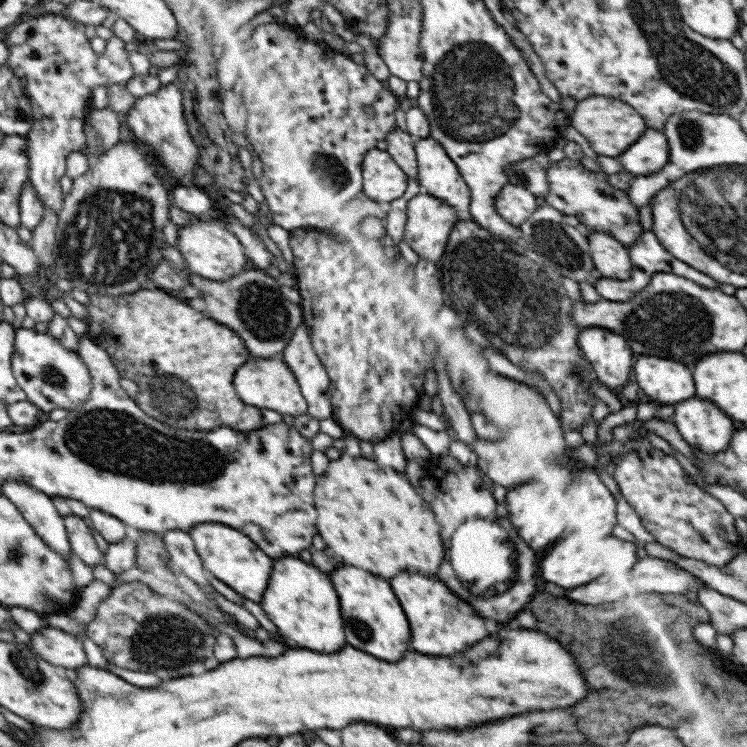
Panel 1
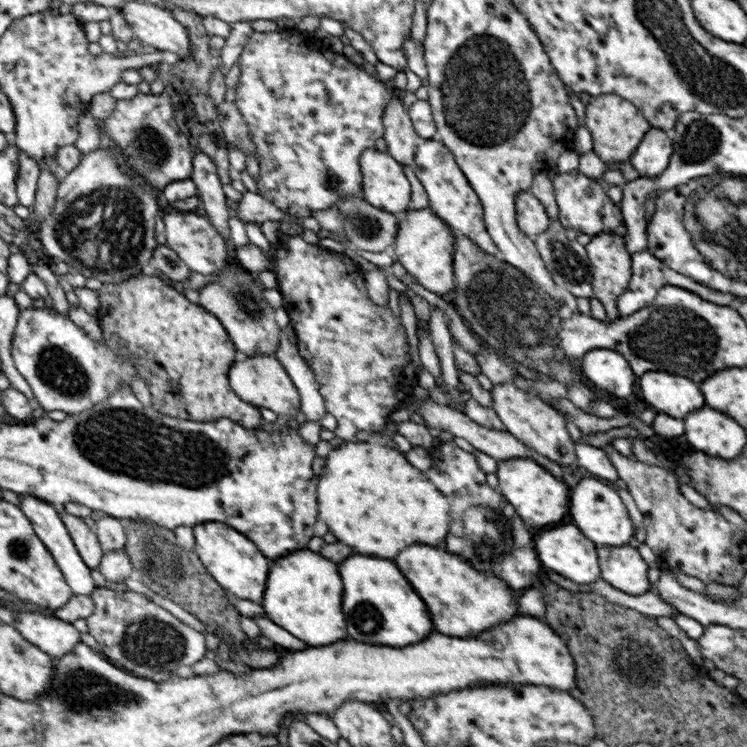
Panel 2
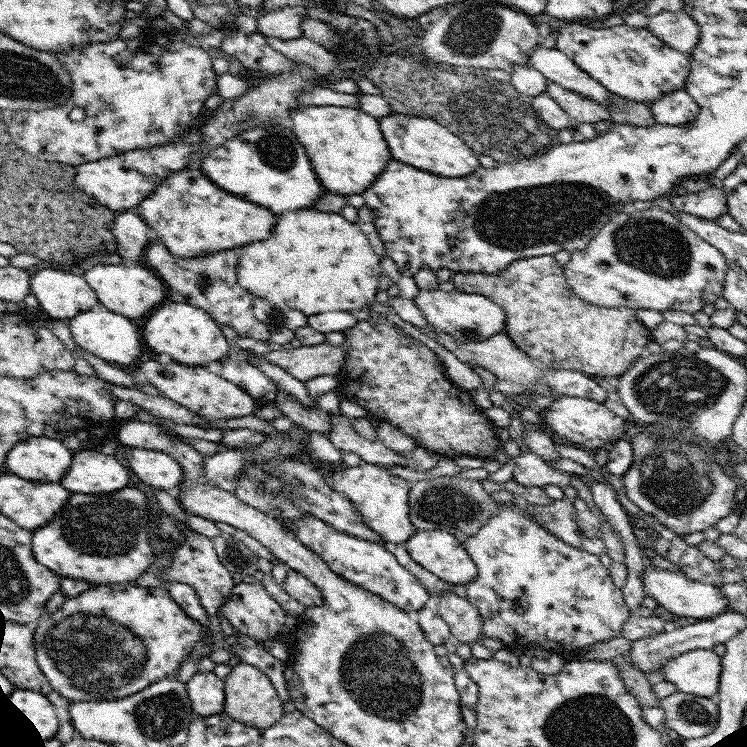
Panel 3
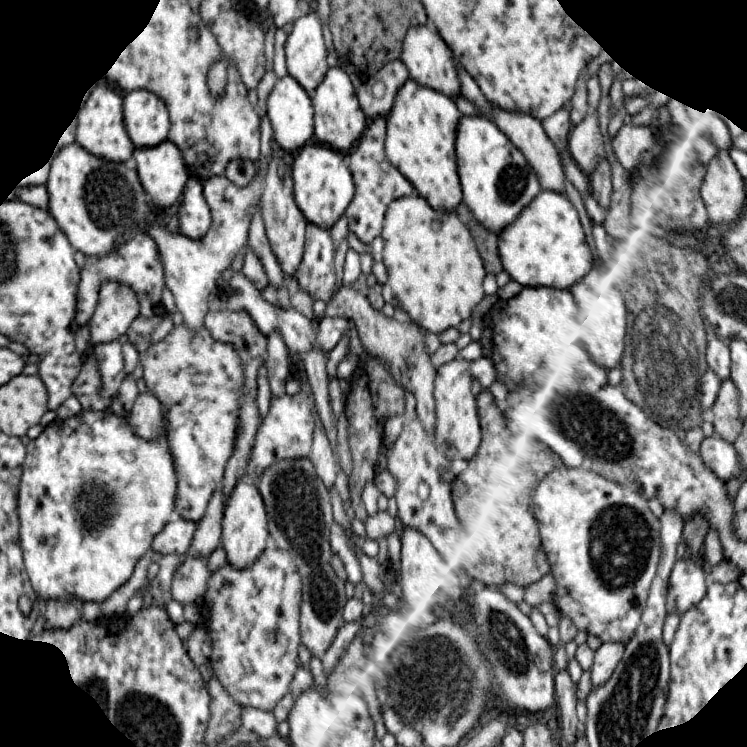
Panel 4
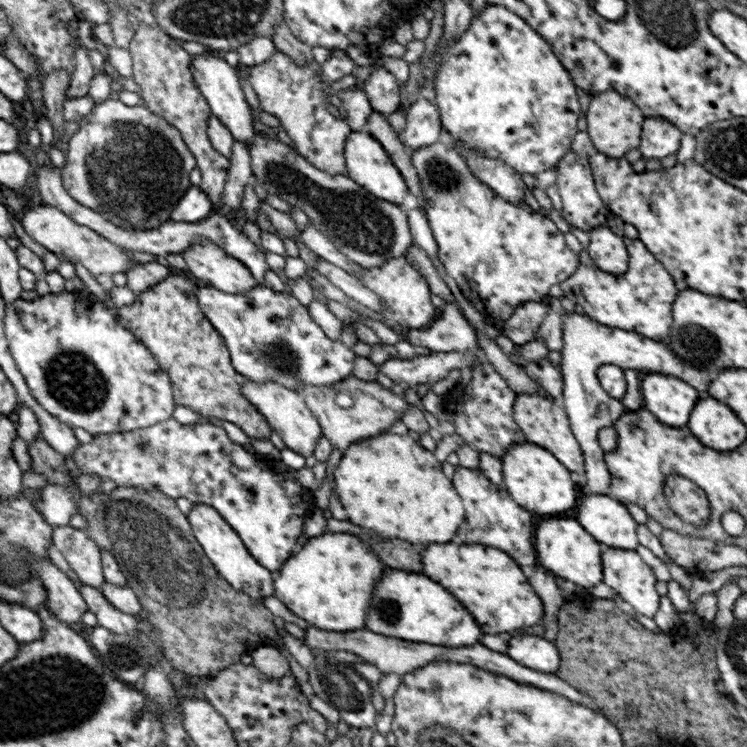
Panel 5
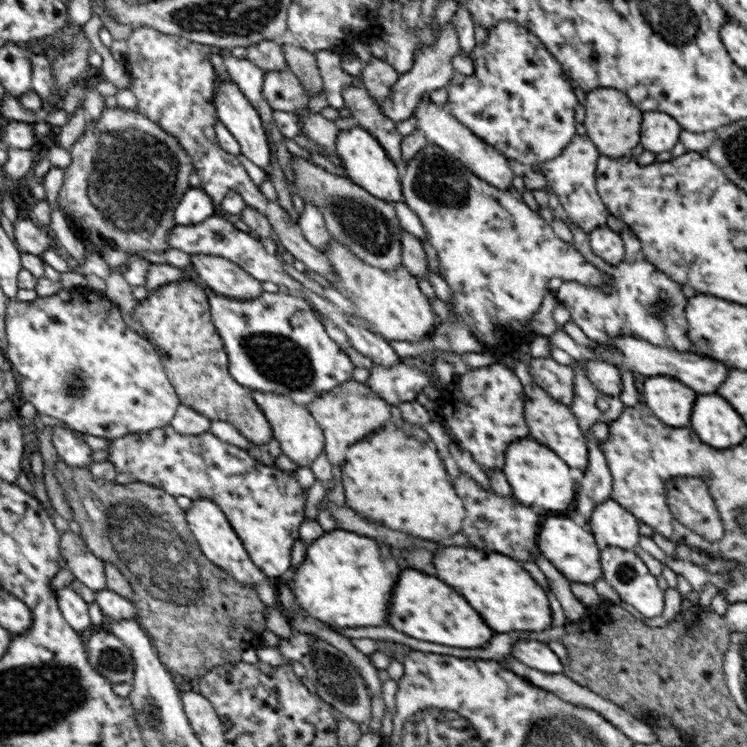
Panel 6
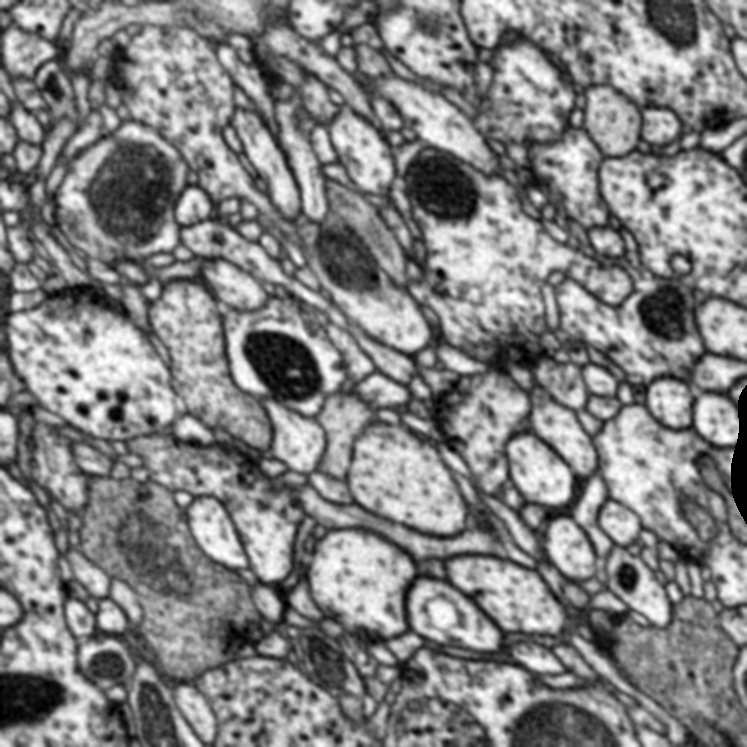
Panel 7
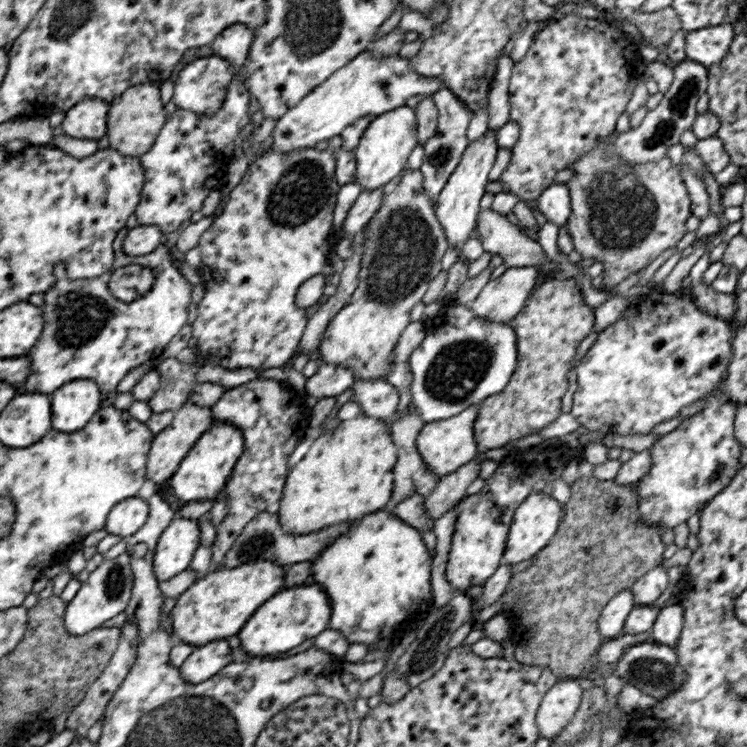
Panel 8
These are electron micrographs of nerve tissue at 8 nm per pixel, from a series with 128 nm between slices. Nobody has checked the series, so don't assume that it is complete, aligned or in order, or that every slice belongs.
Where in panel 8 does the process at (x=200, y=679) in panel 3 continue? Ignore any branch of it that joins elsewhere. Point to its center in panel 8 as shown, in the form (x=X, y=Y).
(x=87, y=120)

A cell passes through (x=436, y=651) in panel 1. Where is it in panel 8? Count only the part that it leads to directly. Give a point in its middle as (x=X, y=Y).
(x=215, y=606)

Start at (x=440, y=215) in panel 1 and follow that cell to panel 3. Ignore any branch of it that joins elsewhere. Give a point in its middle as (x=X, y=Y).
(x=380, y=498)

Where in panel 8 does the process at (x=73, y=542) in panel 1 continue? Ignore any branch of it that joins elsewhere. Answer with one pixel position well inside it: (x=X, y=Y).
(x=644, y=592)

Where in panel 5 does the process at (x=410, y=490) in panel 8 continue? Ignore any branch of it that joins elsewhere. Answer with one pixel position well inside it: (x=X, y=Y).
(x=375, y=410)

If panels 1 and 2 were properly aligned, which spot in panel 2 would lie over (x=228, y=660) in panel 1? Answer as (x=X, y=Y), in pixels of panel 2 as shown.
(x=219, y=661)

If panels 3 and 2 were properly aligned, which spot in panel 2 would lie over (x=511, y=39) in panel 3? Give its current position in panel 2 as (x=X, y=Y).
(x=113, y=624)

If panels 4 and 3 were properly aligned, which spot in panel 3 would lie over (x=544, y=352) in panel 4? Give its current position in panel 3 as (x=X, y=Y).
(x=436, y=209)

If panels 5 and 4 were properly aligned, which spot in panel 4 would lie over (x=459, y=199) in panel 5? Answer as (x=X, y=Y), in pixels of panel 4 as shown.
(x=200, y=451)

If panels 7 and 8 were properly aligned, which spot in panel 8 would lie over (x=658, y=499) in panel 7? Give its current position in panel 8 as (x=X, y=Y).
(x=88, y=499)

